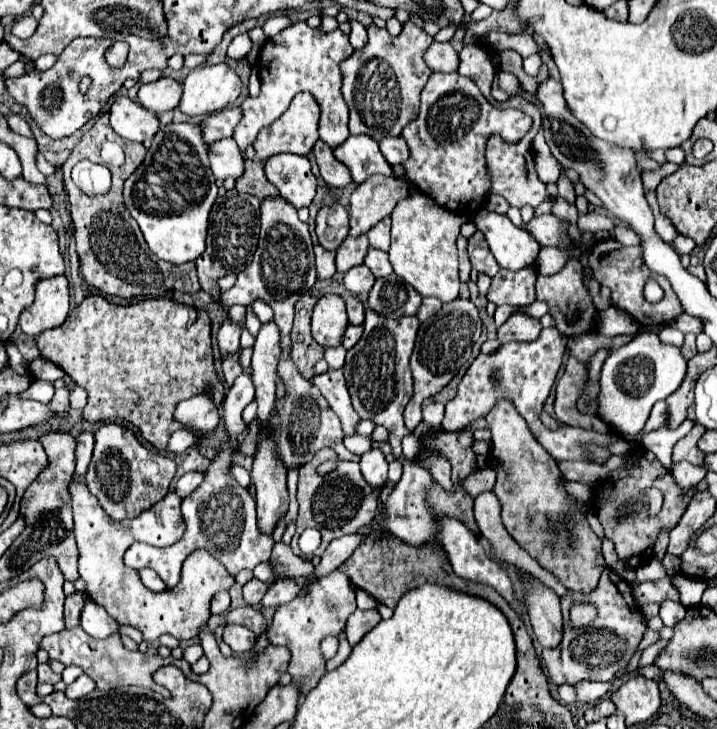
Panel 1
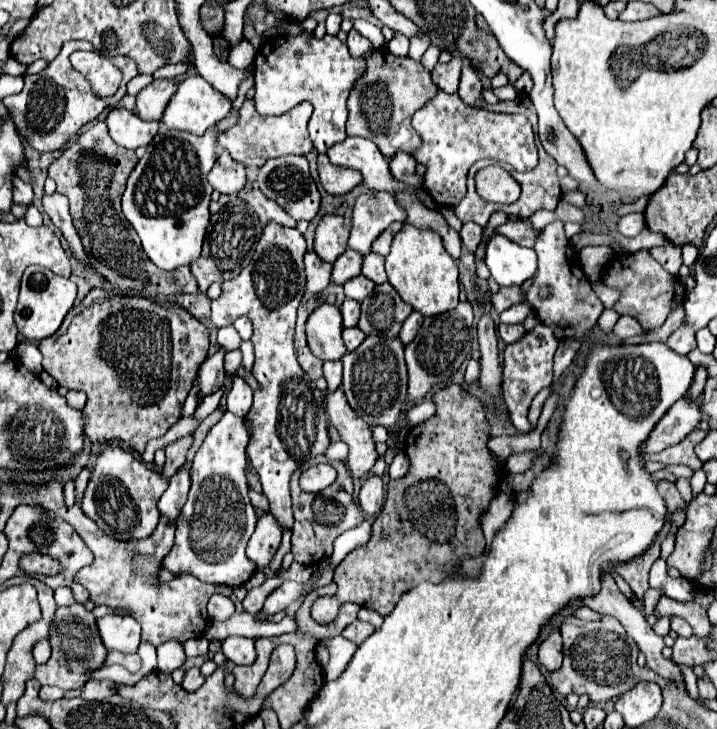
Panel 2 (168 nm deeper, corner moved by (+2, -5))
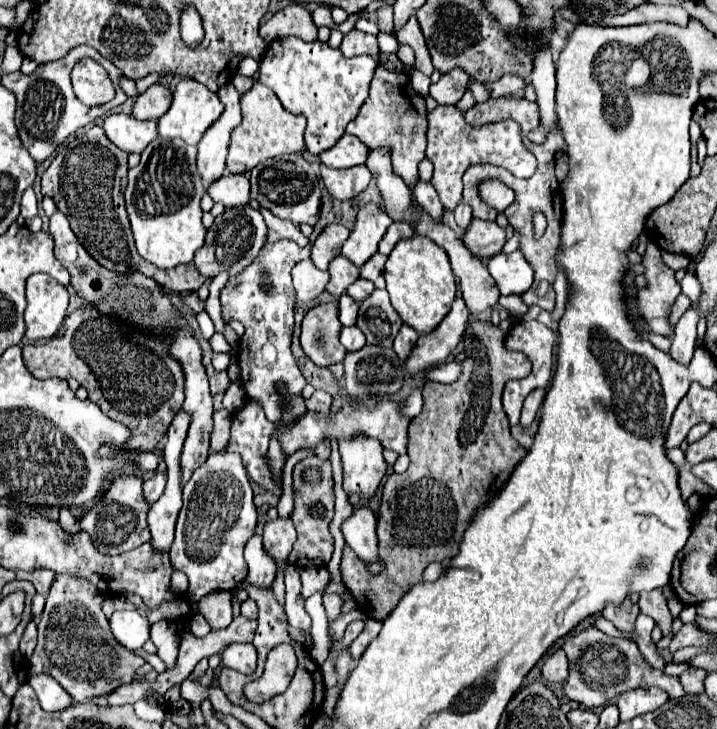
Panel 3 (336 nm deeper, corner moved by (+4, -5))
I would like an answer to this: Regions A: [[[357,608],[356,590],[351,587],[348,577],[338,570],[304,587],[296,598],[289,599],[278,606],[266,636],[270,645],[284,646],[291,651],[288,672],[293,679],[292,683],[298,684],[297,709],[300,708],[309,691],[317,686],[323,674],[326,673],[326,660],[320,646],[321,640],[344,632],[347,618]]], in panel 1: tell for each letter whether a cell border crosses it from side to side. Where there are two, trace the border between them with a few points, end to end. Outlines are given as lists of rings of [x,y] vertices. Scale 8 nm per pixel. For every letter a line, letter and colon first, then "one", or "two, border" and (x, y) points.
A: one

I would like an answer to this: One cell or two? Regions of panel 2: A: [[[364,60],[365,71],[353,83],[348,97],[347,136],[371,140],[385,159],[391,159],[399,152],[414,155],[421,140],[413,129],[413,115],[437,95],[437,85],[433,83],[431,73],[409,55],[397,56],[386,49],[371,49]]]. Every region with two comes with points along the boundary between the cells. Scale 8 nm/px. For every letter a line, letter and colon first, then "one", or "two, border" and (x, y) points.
A: one

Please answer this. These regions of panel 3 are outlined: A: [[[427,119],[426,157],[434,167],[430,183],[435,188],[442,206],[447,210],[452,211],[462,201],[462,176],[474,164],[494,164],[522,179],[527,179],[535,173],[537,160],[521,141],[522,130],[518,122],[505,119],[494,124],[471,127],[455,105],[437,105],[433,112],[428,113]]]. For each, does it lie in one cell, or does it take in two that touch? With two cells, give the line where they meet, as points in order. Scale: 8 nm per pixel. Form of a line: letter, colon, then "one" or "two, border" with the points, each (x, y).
A: one

